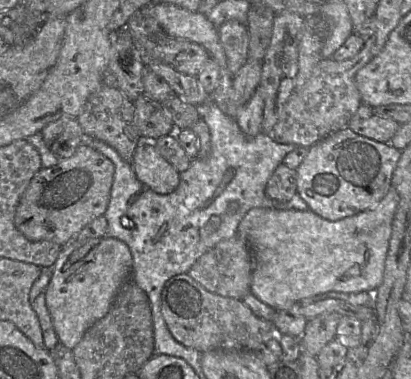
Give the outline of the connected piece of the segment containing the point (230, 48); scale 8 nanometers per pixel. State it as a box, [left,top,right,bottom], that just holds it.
[218,20,249,75]

